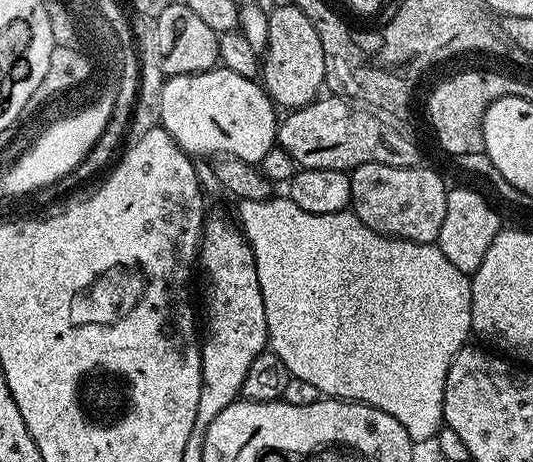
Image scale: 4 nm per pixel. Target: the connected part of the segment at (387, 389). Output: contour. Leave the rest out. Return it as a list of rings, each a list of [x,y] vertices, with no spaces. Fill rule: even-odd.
[[[274,195],[267,201],[242,201],[236,207],[236,220],[255,255],[255,267],[259,271],[259,291],[263,291],[263,311],[267,311],[268,348],[275,355],[279,355],[279,359],[283,359],[290,377],[304,379],[319,387],[319,391],[326,398],[358,401],[361,405],[387,411],[391,419],[399,419],[399,423],[403,423],[403,431],[407,431],[413,442],[432,442],[444,422],[444,384],[447,383],[448,368],[451,367],[454,355],[467,344],[473,333],[470,278],[463,271],[459,271],[459,267],[455,267],[455,263],[451,263],[447,255],[443,255],[436,243],[428,245],[404,241],[398,237],[385,237],[371,231],[371,227],[367,227],[367,223],[363,223],[351,211],[311,215],[311,211],[295,207],[288,195]]]

